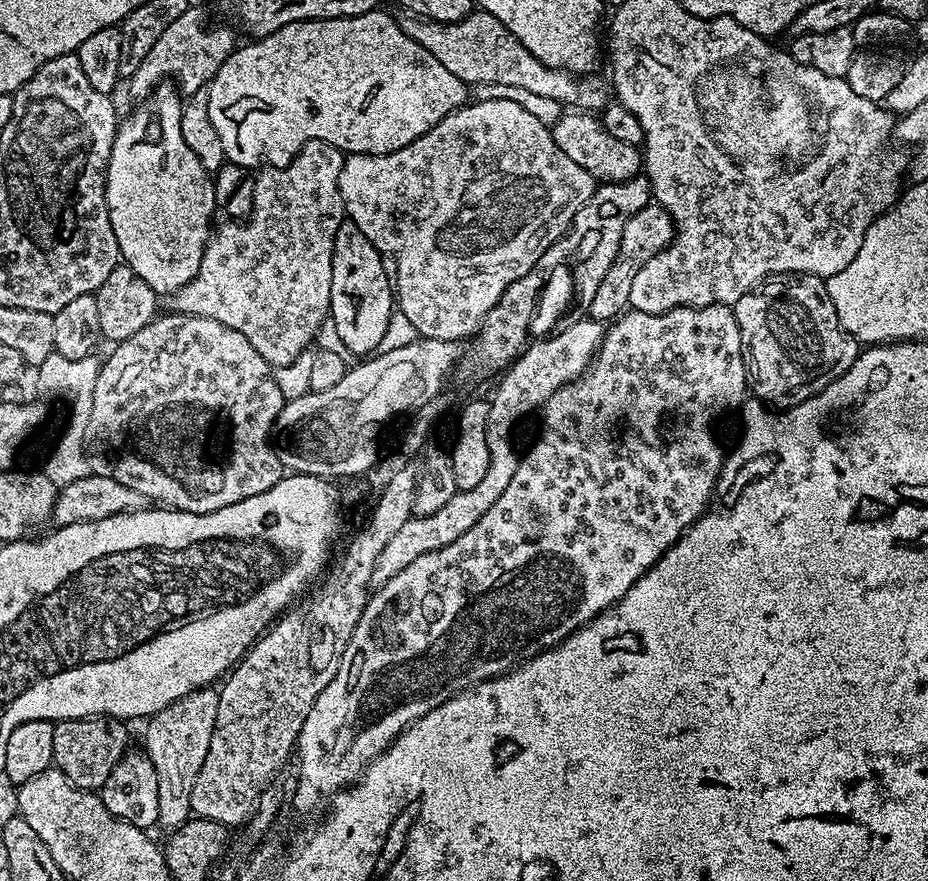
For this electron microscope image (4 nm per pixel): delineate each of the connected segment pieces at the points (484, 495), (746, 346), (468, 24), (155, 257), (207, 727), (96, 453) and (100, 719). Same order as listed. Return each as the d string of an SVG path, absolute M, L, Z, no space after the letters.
M489 431L487 445L490 446L490 470L486 470L482 482L478 482L478 486L473 486L470 490L457 490L454 498L450 498L450 502L446 502L442 510L434 510L434 514L412 515L405 525L398 529L398 534L394 534L390 542L386 542L382 554L378 557L378 563L374 566L373 585L379 586L402 574L402 570L406 570L410 562L422 558L422 554L442 550L442 546L448 546L450 542L454 542L454 538L462 538L462 534L466 534L466 530L470 530L470 526L474 526L474 522L478 522L478 518L482 518L482 514L486 514L486 510L490 510L490 506L498 502L502 490L510 486L514 470L518 470L520 456L512 449L512 444L504 432Z
M805 272L799 274L773 274L769 276L768 279L757 284L756 287L752 288L746 294L742 294L742 298L738 298L738 302L734 305L734 311L736 313L736 321L738 322L738 330L742 334L744 365L748 371L748 383L750 385L751 395L755 397L755 399L762 400L765 404L777 410L793 408L809 400L814 394L813 390L819 389L825 384L829 384L831 380L838 379L842 374L846 374L846 370L850 370L850 366L854 366L854 362L858 359L862 351L860 341L855 340L838 322L838 314L834 310L834 302L830 302L828 285L819 276L811 276Z
M474 10L465 20L453 24L439 24L404 14L399 17L398 23L407 36L430 50L430 54L434 54L434 58L438 58L438 62L442 62L442 66L446 66L446 70L450 70L450 74L458 77L463 84L519 86L531 93L554 98L559 104L576 110L603 110L610 103L607 79L599 80L596 74L577 74L538 62L538 58L534 58L534 54L530 54L530 50L526 50L526 46L522 46L522 42L518 42L518 38L514 38L514 34L510 34L510 30L506 30L506 26L502 26L502 22L498 22L498 18L489 12Z
M161 82L152 89L147 98L141 99L139 103L140 105L125 120L123 117L117 123L116 137L110 150L108 172L104 176L104 193L106 194L108 213L110 214L110 226L114 226L114 238L118 238L118 250L120 251L121 261L127 264L130 270L134 270L134 274L138 274L138 278L142 278L142 282L146 282L146 286L150 286L157 294L164 294L164 292L175 294L179 288L185 288L192 281L194 274L198 274L198 266L202 266L204 247L214 227L212 215L217 215L218 212L216 195L214 194L216 181L213 173L205 170L202 162L198 162L198 158L190 150L190 146L186 146L186 138L182 138L182 118L180 117L182 96L176 86L170 82Z
M210 686L198 688L171 703L166 710L160 710L158 714L149 717L145 723L147 726L142 746L158 775L157 823L166 830L177 828L191 817L190 793L210 748L219 701L217 689Z
M183 314L171 315L157 315L156 319L151 320L145 328L138 330L134 338L119 341L113 347L116 349L108 357L103 357L100 373L97 374L94 385L91 417L88 419L84 438L95 475L115 478L118 482L122 482L122 486L130 486L130 490L138 490L138 494L147 496L149 501L157 505L176 508L180 512L206 514L214 510L222 510L222 506L234 506L234 502L242 502L242 498L254 498L254 494L262 494L270 490L270 486L277 484L286 475L280 456L270 439L286 399L282 390L278 388L273 365L267 364L262 354L258 354L258 350L254 350L254 346L250 346L250 342L242 334L238 334L238 330L230 330L230 326L222 326L222 322L214 322L210 318Z
M87 716L62 720L54 730L54 754L52 762L74 786L98 790L110 778L110 770L118 766L118 762L129 751L129 725L117 716Z

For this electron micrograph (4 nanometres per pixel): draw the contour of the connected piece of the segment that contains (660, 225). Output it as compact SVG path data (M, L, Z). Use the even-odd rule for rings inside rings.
M649 202L645 208L638 210L630 222L626 222L626 230L622 234L622 246L618 258L609 265L600 281L597 282L597 289L594 293L594 302L590 302L590 310L587 315L593 320L601 322L611 322L621 315L630 305L630 289L634 282L634 277L638 275L638 270L654 258L667 246L676 234L676 227L670 218L670 214L662 205Z

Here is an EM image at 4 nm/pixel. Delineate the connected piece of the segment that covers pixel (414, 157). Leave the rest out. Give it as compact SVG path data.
M482 100L469 102L457 112L452 112L438 126L434 126L422 138L410 142L402 150L394 150L381 156L367 156L357 152L345 155L344 165L338 178L338 190L342 194L344 211L347 219L370 238L370 242L381 254L390 255L396 259L394 264L394 296L398 301L398 310L410 318L411 325L417 330L420 338L425 340L467 341L480 331L486 314L502 298L502 294L518 278L531 272L539 264L548 249L557 240L563 240L568 235L572 219L582 210L582 206L596 192L598 181L591 176L578 162L573 162L569 156L558 150L558 142L554 142L551 127L544 125L529 111L524 110L516 102L502 100Z

